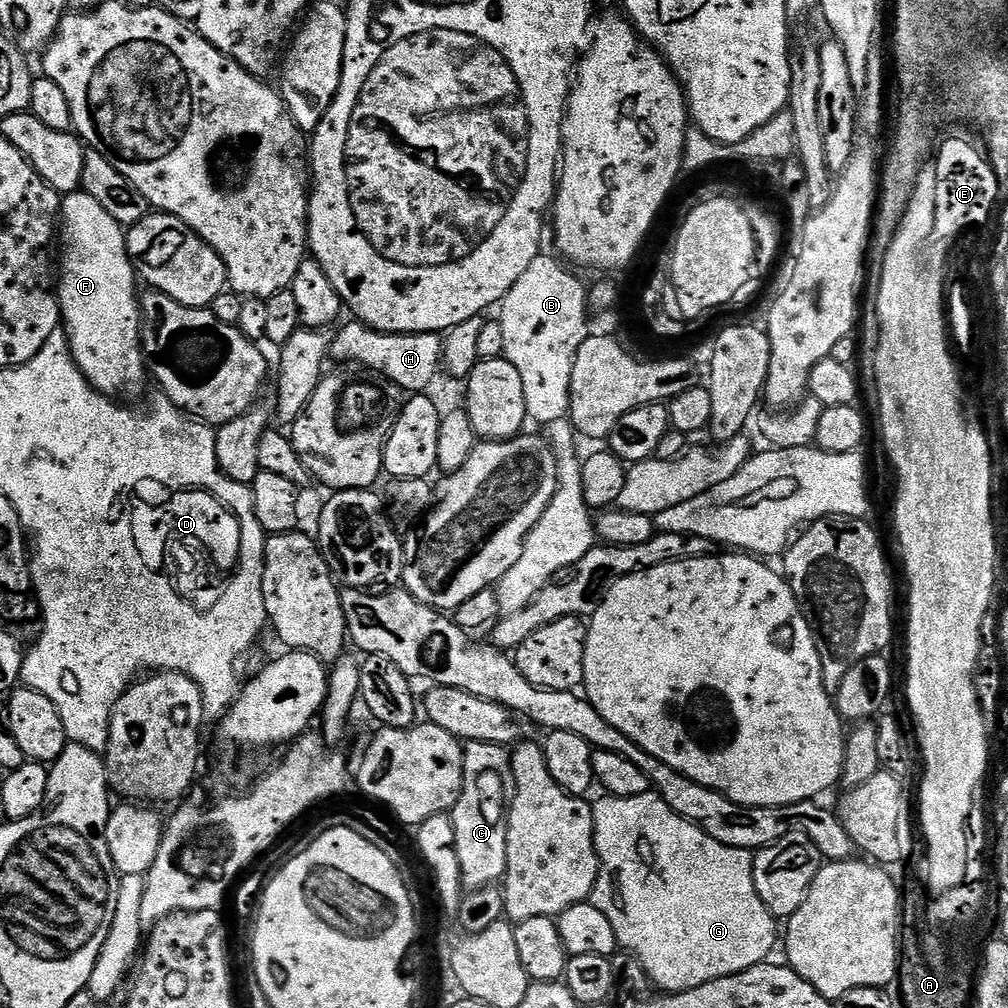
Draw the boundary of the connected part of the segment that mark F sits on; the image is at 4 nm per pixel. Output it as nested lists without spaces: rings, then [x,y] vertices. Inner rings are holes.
[[[77,190],[67,193],[60,201],[60,215],[58,217],[58,240],[64,243],[64,249],[58,252],[58,295],[60,297],[60,318],[62,321],[62,330],[68,336],[68,349],[74,358],[74,362],[78,366],[78,370],[90,382],[90,386],[103,396],[113,398],[124,398],[120,396],[128,396],[131,392],[136,392],[143,382],[144,376],[146,380],[146,361],[144,358],[144,349],[140,346],[140,301],[138,299],[138,291],[136,292],[136,284],[138,285],[138,277],[136,270],[132,266],[132,260],[128,257],[128,242],[126,239],[125,225],[119,224],[114,218],[110,218],[110,214],[106,214],[106,209],[95,198],[90,198],[90,194],[83,190]]]

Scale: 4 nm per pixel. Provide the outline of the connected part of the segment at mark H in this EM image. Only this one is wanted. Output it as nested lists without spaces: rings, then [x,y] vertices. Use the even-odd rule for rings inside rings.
[[[351,322],[332,337],[331,359],[345,365],[358,364],[362,368],[385,376],[405,393],[420,394],[432,384],[432,379],[442,372],[444,346],[434,332],[379,332],[365,324]]]

